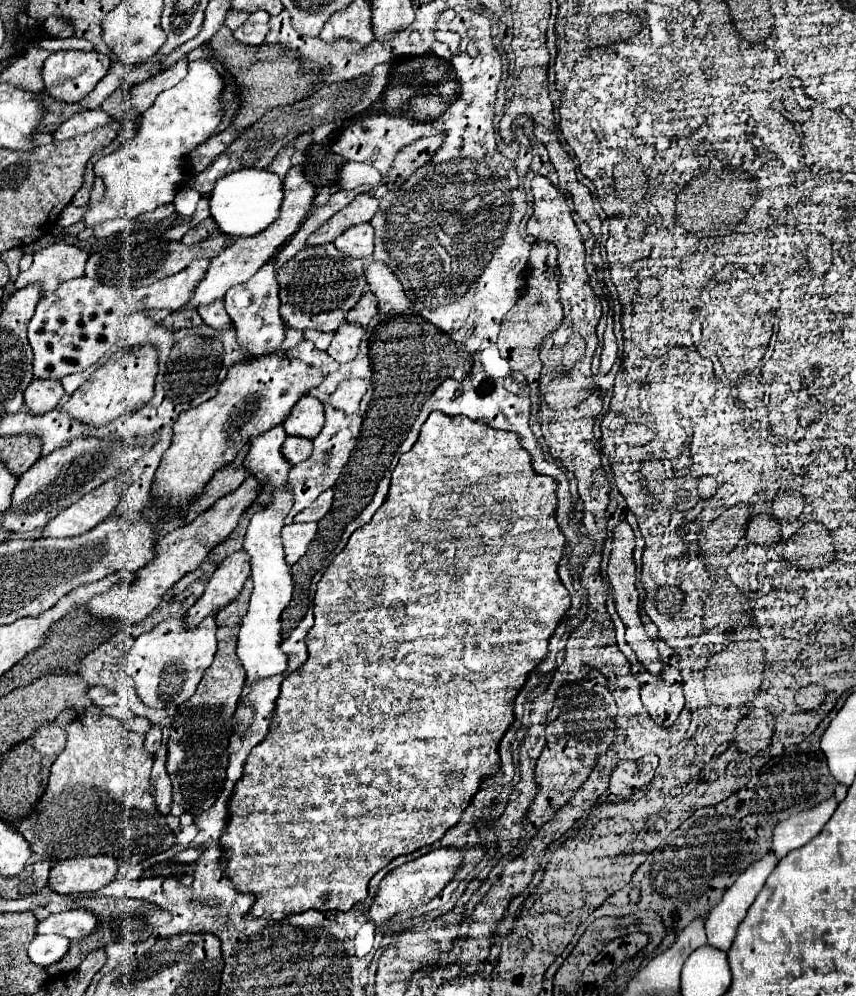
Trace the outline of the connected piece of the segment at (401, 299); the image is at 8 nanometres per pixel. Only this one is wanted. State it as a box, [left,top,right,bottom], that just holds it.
[365,260,411,316]

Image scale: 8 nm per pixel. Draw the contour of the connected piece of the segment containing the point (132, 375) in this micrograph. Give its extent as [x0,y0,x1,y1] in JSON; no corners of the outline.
[63,346,157,428]

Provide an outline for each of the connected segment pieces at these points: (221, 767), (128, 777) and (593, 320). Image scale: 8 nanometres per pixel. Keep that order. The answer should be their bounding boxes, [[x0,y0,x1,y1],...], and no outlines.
[[165,580,251,816],[13,700,175,864],[527,176,601,344]]

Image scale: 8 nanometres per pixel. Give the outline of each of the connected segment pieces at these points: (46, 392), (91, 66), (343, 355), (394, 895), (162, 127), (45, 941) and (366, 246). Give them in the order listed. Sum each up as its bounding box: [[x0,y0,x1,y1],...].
[[25,380,63,414],[41,50,109,102],[327,322,363,362],[369,848,463,924],[83,62,223,228],[27,934,69,968],[333,224,373,258]]

